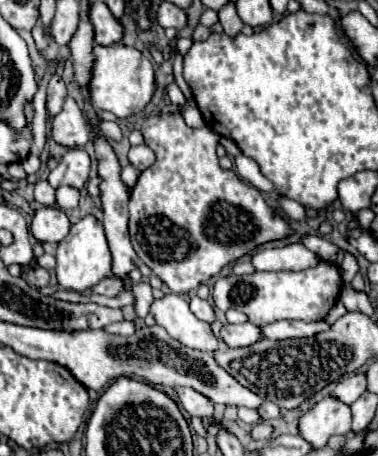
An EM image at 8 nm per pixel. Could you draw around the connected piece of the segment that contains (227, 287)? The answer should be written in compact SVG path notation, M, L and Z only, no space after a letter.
M320 261L316 267L306 271L278 271L254 275L230 275L220 277L212 287L214 303L220 311L236 309L250 317L254 325L266 325L278 319L300 319L300 321L322 321L334 307L340 295L342 275L334 263Z

